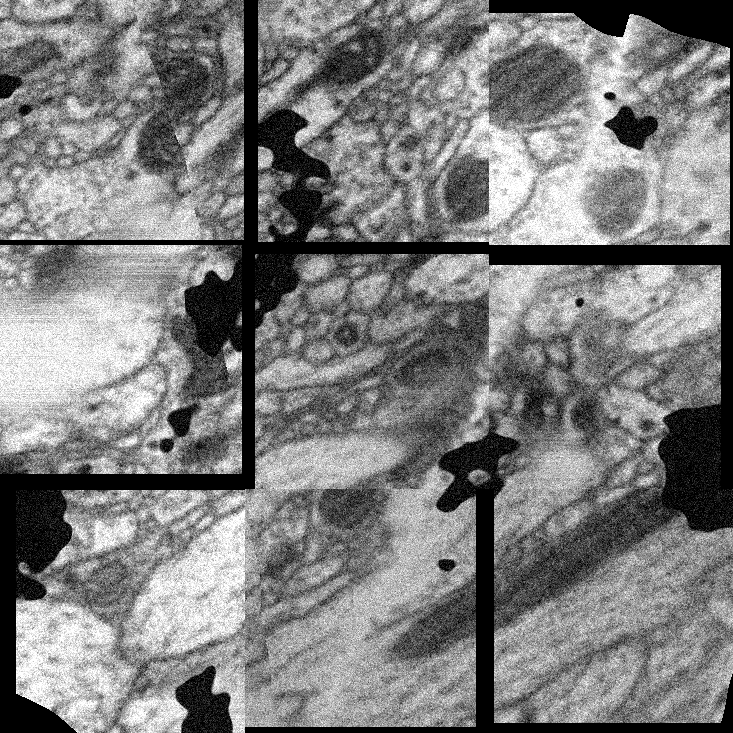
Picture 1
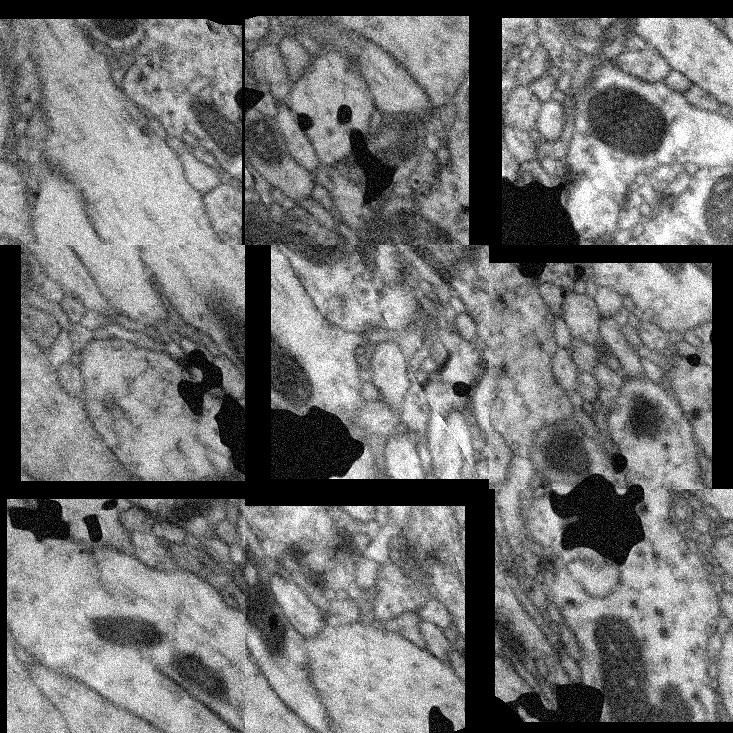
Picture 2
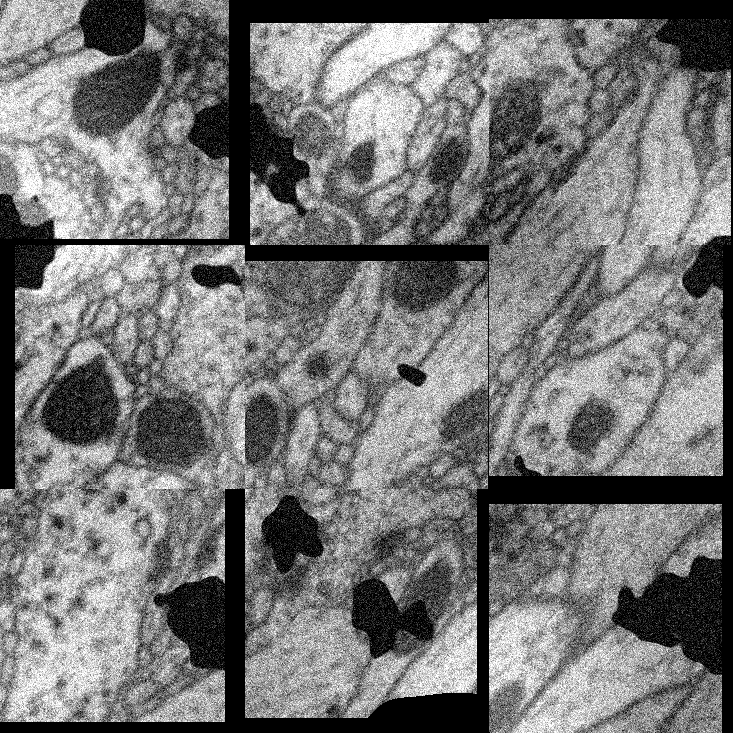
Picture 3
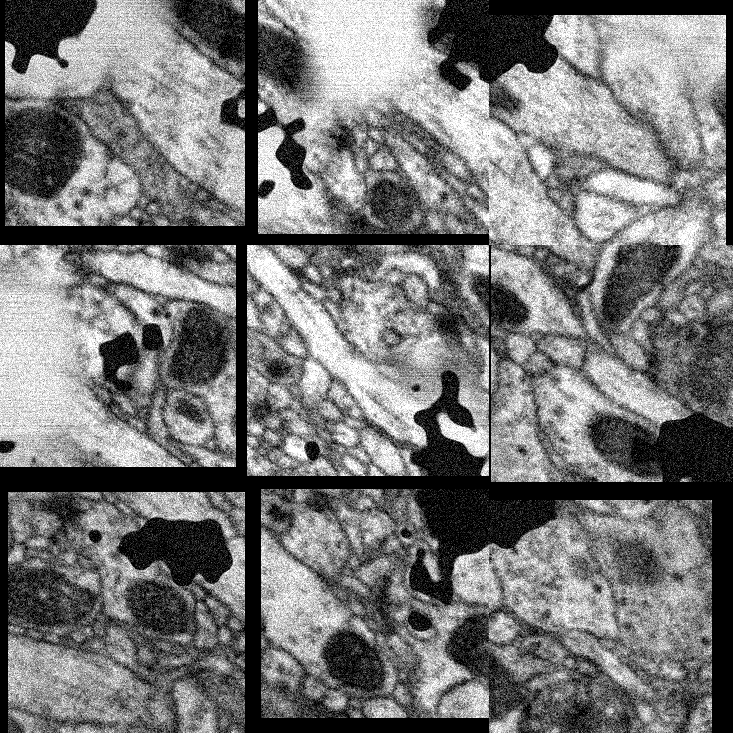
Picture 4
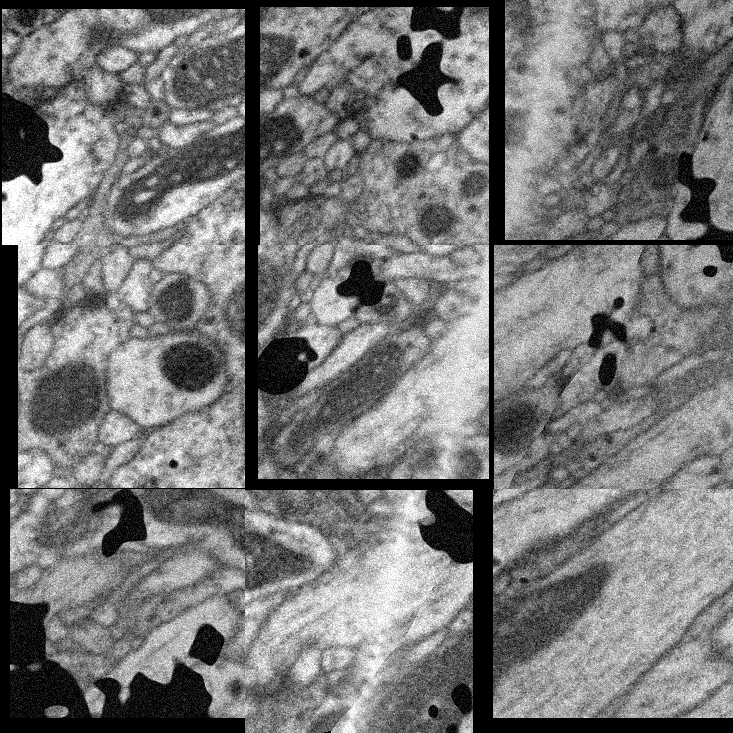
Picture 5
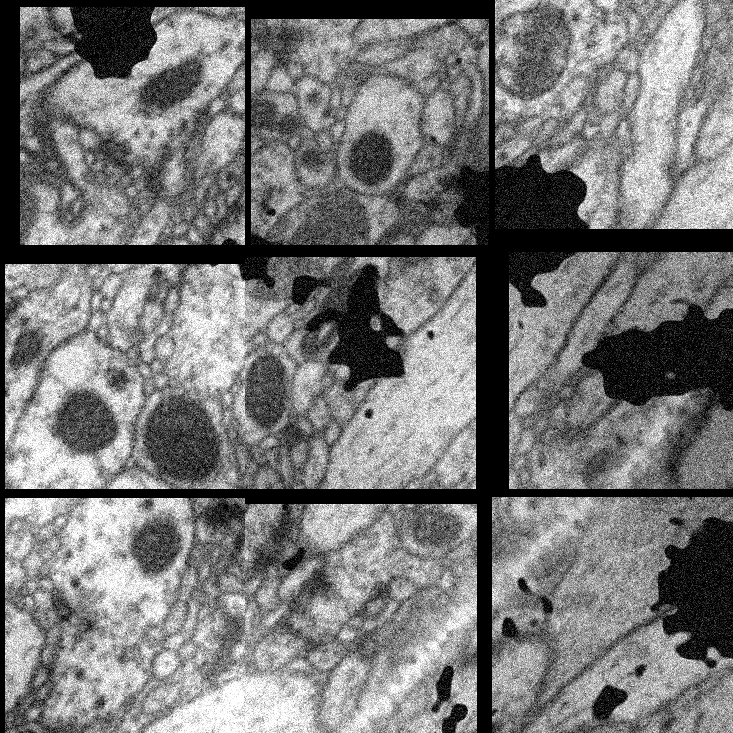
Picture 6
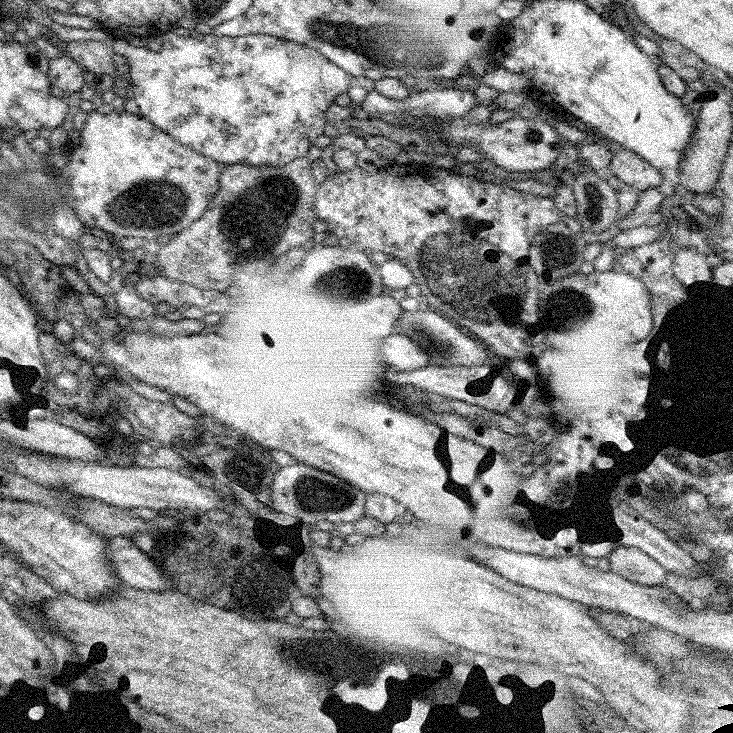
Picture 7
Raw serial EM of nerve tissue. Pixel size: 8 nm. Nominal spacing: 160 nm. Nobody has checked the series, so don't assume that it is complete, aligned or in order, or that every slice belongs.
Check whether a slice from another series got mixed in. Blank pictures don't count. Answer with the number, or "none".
none

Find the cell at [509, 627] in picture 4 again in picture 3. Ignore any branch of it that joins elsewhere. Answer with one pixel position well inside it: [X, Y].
[433, 123]

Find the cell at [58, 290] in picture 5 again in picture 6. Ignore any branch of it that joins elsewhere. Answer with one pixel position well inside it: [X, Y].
[314, 98]

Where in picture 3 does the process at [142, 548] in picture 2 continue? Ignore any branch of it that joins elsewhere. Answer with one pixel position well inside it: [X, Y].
[555, 584]

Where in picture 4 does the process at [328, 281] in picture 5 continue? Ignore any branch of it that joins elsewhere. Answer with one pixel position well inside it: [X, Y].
[384, 450]

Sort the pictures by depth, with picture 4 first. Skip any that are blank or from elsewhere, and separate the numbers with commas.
4, 1, 5, 7, 6, 3, 2

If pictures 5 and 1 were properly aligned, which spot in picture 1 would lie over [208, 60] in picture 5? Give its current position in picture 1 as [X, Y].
[164, 128]

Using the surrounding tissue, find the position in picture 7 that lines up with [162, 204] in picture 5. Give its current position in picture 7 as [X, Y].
[515, 156]

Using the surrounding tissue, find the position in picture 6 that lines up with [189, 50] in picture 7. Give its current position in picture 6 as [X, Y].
[23, 463]

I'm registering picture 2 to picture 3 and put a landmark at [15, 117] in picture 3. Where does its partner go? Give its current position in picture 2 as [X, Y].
[710, 137]

